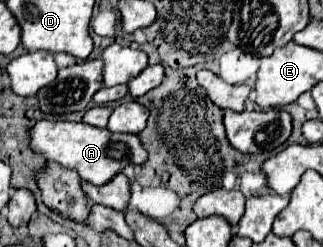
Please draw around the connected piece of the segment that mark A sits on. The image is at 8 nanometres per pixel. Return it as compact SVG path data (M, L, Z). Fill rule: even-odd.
M40 120L30 130L32 150L46 156L48 162L58 162L70 170L76 170L82 180L96 186L104 186L116 174L120 174L128 164L144 164L148 152L144 150L136 134L114 134L106 128L92 128L82 122L48 122Z

